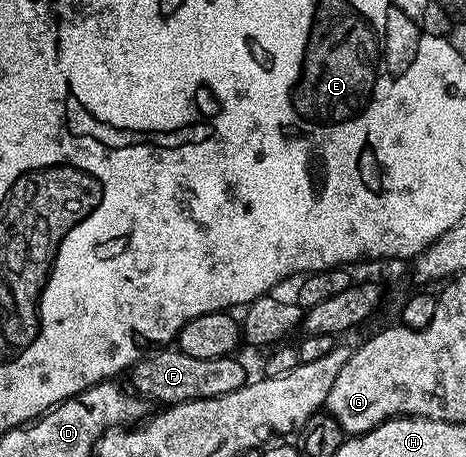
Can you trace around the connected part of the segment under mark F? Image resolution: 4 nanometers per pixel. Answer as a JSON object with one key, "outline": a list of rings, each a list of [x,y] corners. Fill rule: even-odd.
{"outline":[[[153,350],[142,355],[128,373],[132,391],[145,397],[146,401],[158,400],[158,405],[172,406],[188,400],[219,398],[239,390],[247,382],[245,368],[237,361],[236,355],[223,358],[191,358],[180,350]],[[173,351],[173,352],[169,352]]]}

